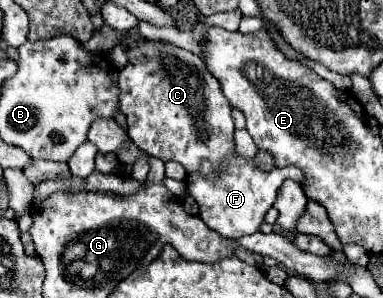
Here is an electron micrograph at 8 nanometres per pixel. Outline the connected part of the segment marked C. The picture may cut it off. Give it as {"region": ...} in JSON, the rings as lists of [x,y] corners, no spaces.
{"region":[[[139,39],[137,45],[133,45],[133,47],[129,49],[129,63],[119,71],[119,89],[121,89],[121,93],[119,93],[119,109],[121,109],[121,111],[125,113],[125,117],[127,117],[127,135],[131,137],[131,141],[133,141],[141,151],[145,151],[145,153],[151,155],[151,157],[159,157],[159,159],[163,159],[163,161],[173,159],[173,161],[181,163],[181,165],[187,169],[187,173],[197,171],[203,159],[209,159],[215,167],[219,167],[219,165],[225,163],[225,157],[229,155],[229,151],[231,151],[233,145],[235,145],[235,143],[233,143],[233,131],[235,131],[235,129],[233,129],[233,117],[231,117],[231,103],[227,101],[227,97],[223,97],[223,91],[221,91],[219,81],[215,81],[215,77],[211,77],[209,69],[205,67],[205,61],[203,61],[201,57],[193,55],[193,53],[187,51],[187,49],[179,49],[177,45],[173,45],[173,43],[169,43],[169,41],[145,41],[145,39]]]}

